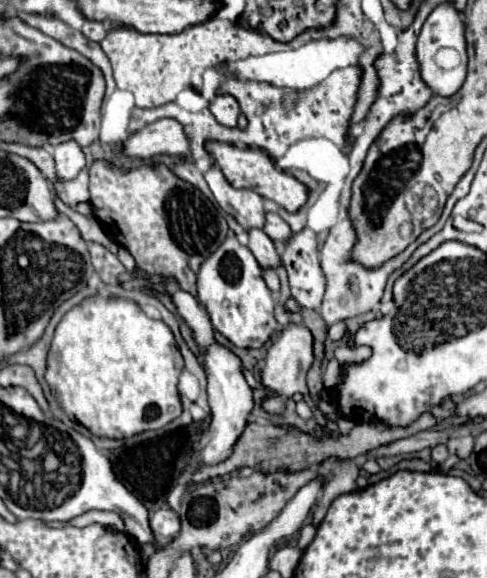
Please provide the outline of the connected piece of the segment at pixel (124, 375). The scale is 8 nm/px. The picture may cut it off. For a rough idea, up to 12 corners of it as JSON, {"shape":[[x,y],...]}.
{"shape":[[134,301],[62,317],[46,383],[92,435],[180,417],[182,355]]}

